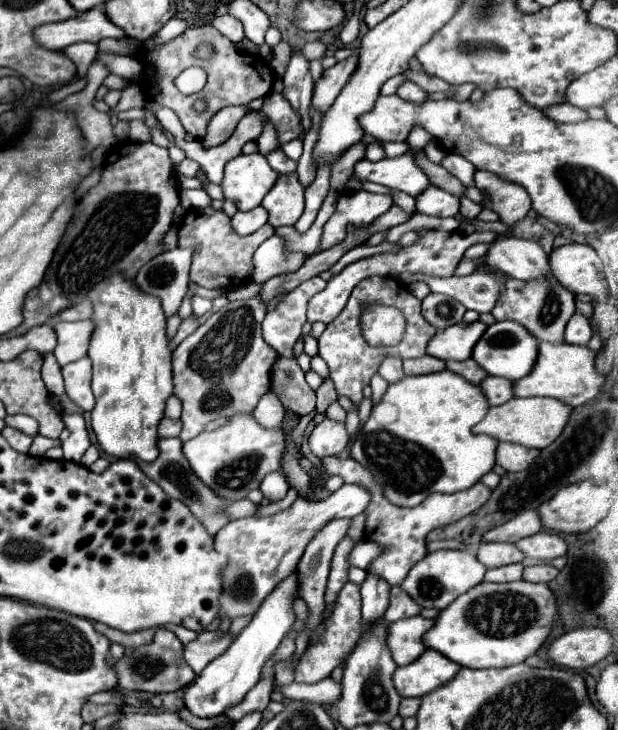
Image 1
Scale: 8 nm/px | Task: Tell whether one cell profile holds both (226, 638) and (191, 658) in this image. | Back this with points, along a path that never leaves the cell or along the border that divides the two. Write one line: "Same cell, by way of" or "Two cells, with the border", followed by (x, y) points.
Same cell, by way of (208, 647)

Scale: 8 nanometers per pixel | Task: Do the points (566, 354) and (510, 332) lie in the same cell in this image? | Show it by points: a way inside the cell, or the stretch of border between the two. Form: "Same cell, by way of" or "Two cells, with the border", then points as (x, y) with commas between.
Two cells, with the border (513, 381), (522, 379), (532, 370), (538, 356), (539, 342)

